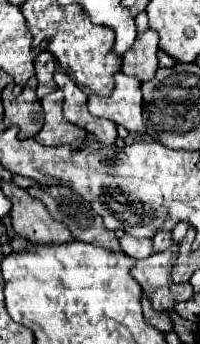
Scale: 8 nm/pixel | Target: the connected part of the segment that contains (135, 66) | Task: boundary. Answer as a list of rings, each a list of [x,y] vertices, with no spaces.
[[[148,29],[142,35],[138,35],[134,45],[122,55],[124,57],[122,71],[140,81],[150,81],[158,69],[156,53],[158,53],[158,33]]]

